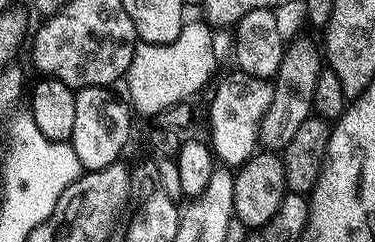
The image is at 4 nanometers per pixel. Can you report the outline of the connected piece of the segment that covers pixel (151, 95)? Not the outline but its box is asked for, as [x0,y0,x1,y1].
[126,20,216,115]

